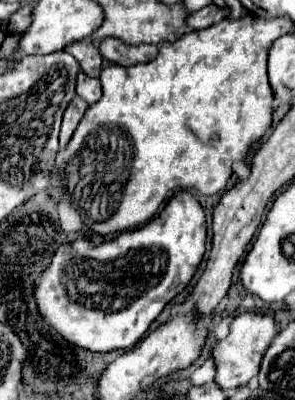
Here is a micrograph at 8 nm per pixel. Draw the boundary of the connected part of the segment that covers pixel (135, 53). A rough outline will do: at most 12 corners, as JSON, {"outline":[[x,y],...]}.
{"outline":[[103,39],[101,55],[115,65],[149,63],[157,45],[127,45]]}

